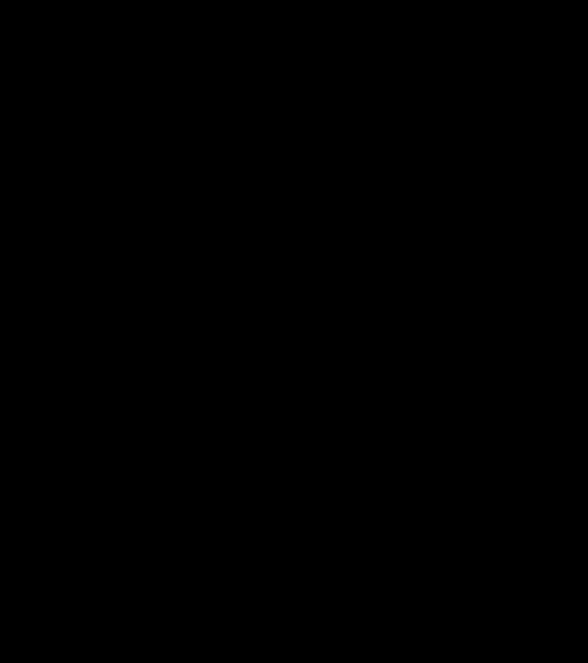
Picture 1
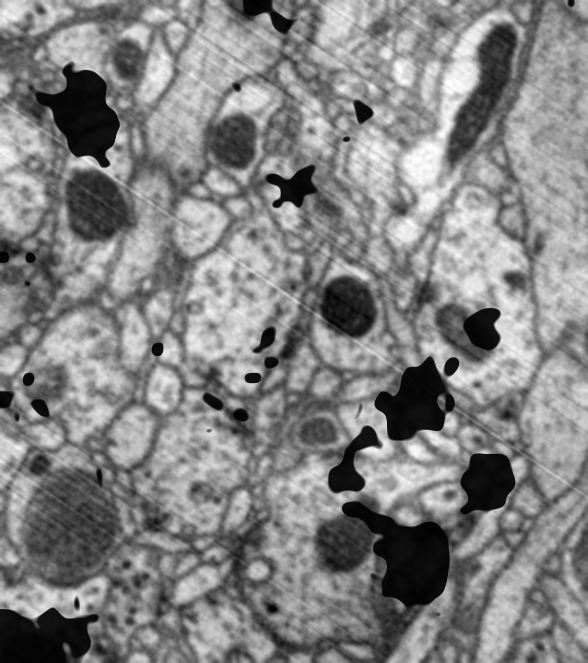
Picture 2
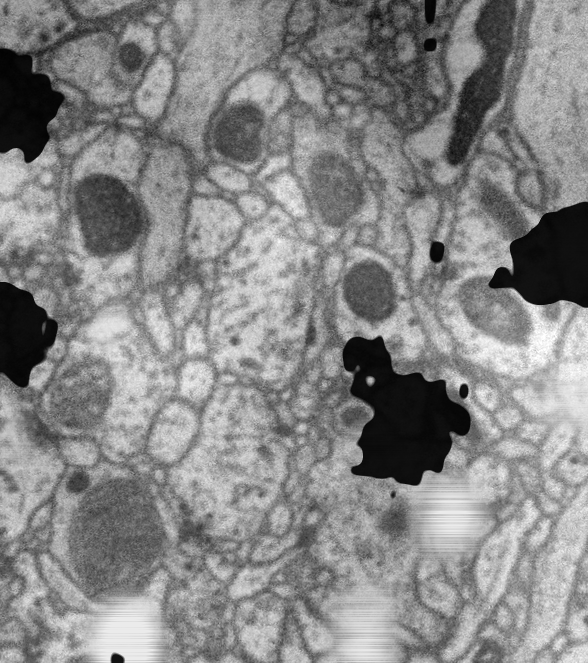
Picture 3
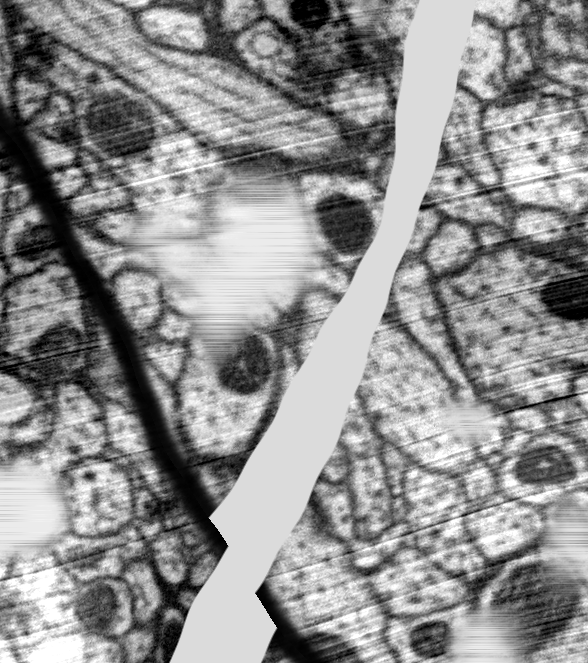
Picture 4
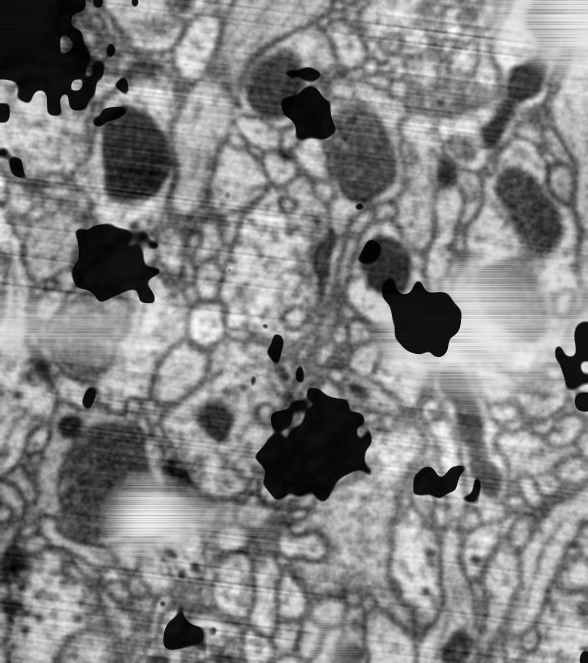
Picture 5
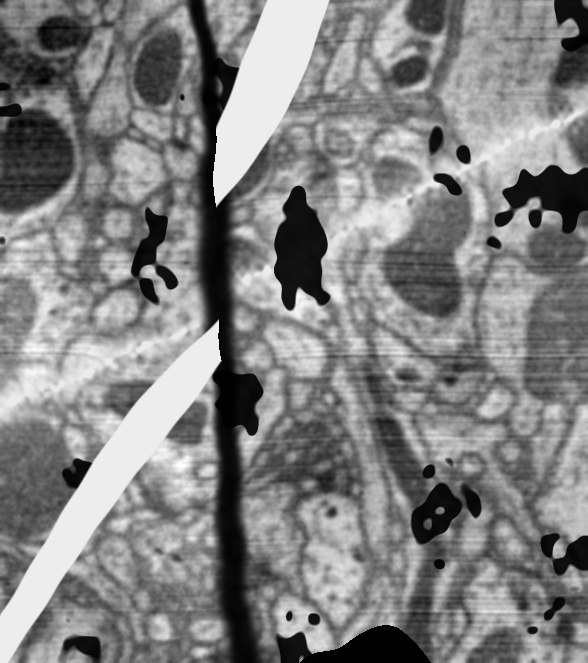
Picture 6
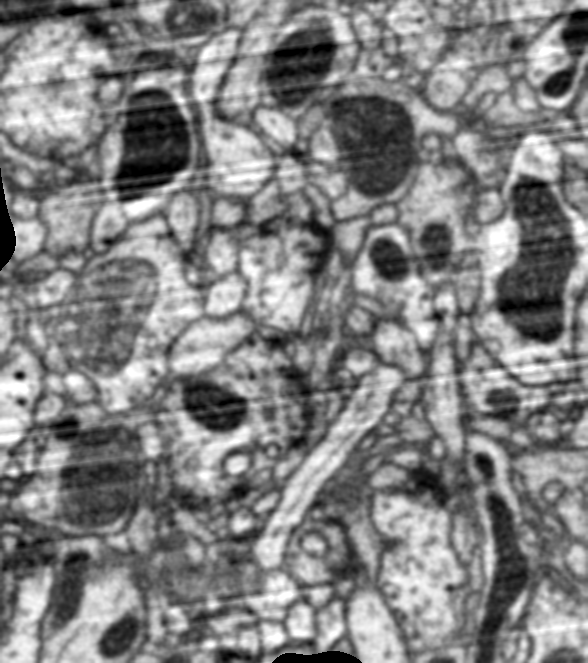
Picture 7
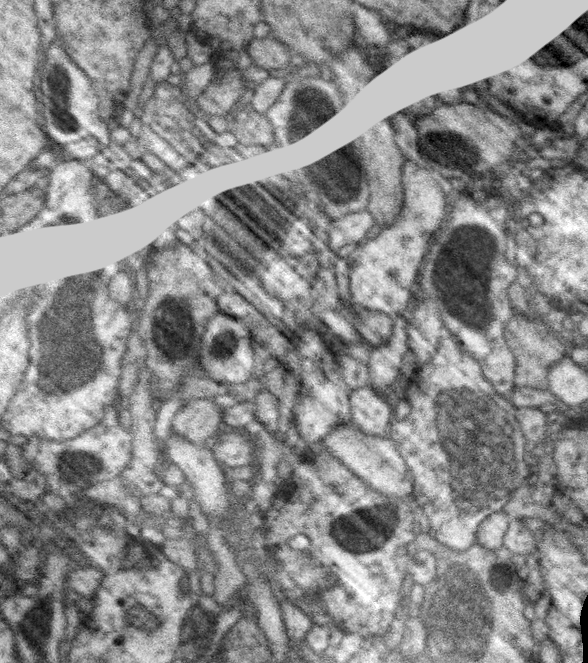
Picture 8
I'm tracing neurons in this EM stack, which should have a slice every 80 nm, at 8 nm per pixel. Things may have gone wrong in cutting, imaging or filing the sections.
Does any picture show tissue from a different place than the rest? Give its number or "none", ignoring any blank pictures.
4

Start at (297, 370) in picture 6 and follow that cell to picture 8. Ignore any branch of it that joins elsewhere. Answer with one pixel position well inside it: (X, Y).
(199, 418)

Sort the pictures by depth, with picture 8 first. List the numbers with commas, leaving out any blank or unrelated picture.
8, 7, 6, 5, 3, 2

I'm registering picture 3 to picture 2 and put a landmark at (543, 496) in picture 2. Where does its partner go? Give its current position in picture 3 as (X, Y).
(583, 464)

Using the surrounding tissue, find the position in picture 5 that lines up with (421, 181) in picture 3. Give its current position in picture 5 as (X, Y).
(452, 164)

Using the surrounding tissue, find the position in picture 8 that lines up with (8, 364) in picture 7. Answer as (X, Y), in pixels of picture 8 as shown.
(565, 510)

